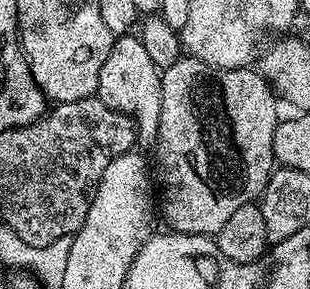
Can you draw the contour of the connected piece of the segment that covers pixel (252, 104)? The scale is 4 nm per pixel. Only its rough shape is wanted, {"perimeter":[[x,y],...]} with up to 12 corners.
{"perimeter":[[163,68],[159,214],[215,236],[273,173],[259,70]]}

